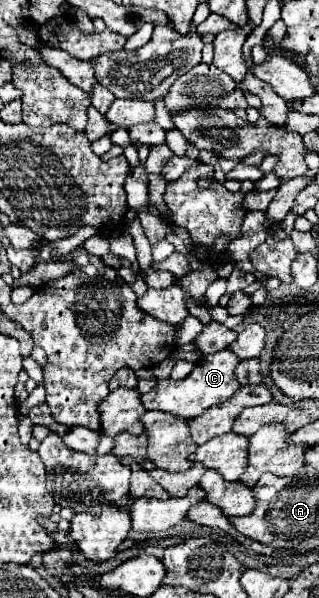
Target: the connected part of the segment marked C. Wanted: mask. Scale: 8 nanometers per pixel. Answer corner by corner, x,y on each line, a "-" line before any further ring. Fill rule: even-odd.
225,348
217,354
203,356
203,360
199,360
195,364
195,368
191,370
191,374
187,378
183,378
183,380
171,380
171,378
159,380
151,392
141,396
143,406
147,410
165,410
165,412
171,412
171,414
177,414
183,418
195,418
195,416
203,414
207,408
229,400
237,392
237,388
241,384
235,376
235,368
239,362
241,360
233,352
229,352
229,348

